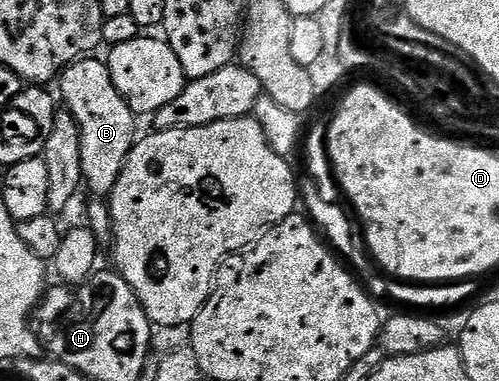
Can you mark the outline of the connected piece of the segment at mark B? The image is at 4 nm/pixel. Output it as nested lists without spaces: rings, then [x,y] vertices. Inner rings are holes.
[[[91,55],[72,63],[57,78],[56,86],[62,92],[65,112],[72,114],[80,127],[83,186],[87,190],[90,188],[95,198],[106,199],[116,187],[116,179],[120,179],[120,171],[124,171],[124,163],[134,149],[136,114],[130,110],[120,91],[116,91],[109,64],[105,60],[97,61],[98,59]]]

